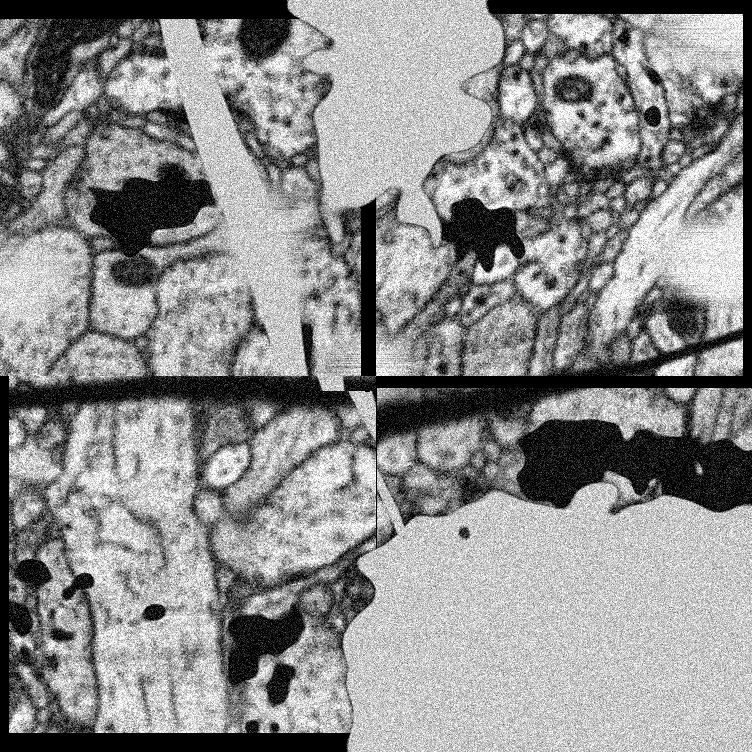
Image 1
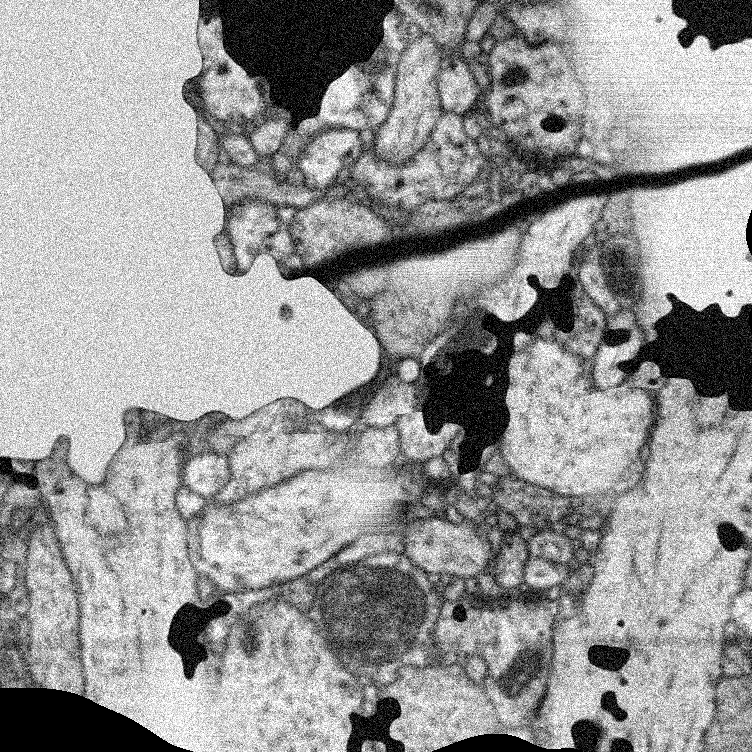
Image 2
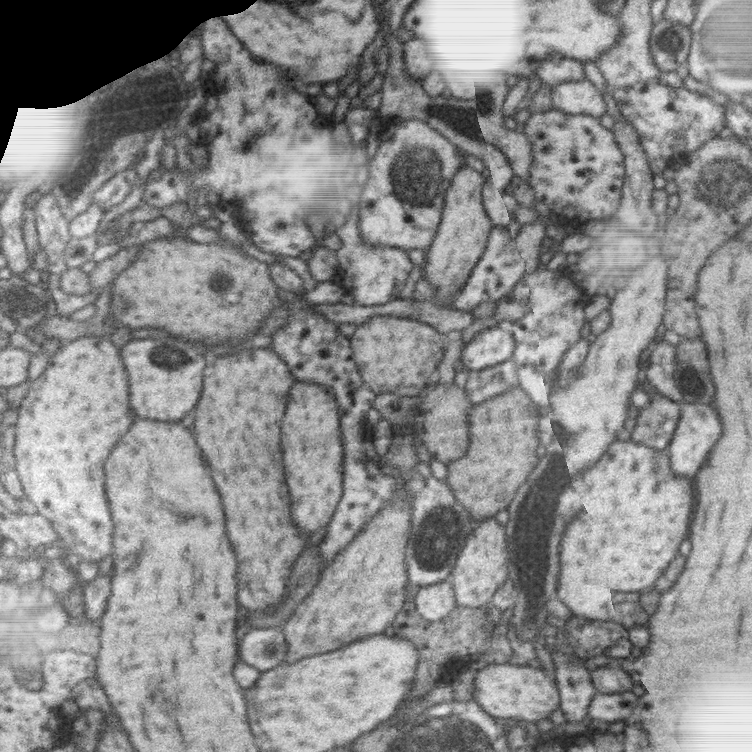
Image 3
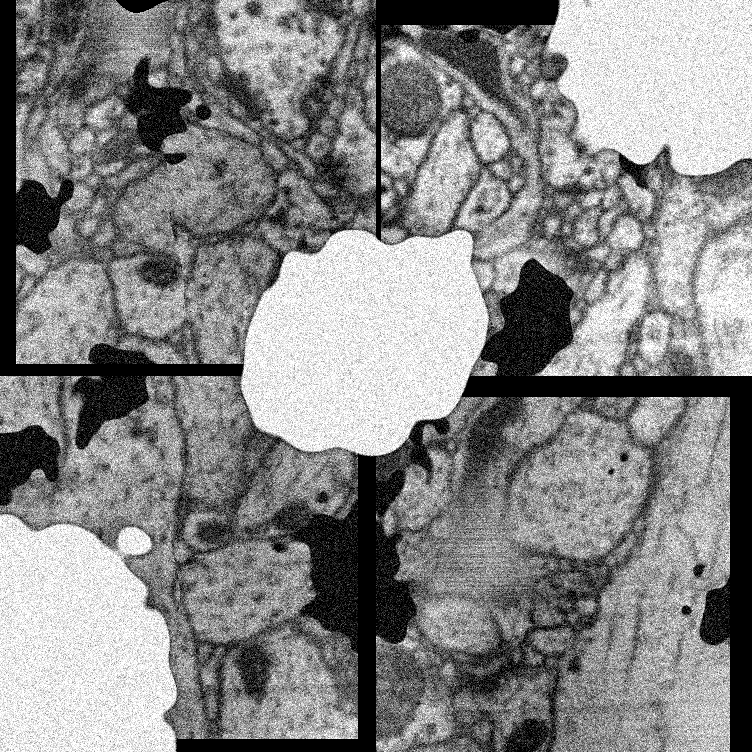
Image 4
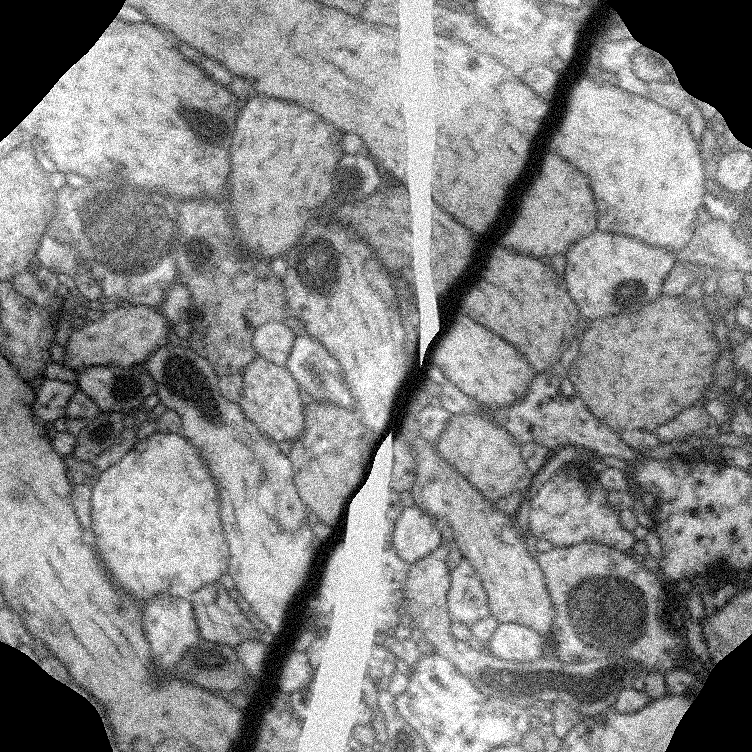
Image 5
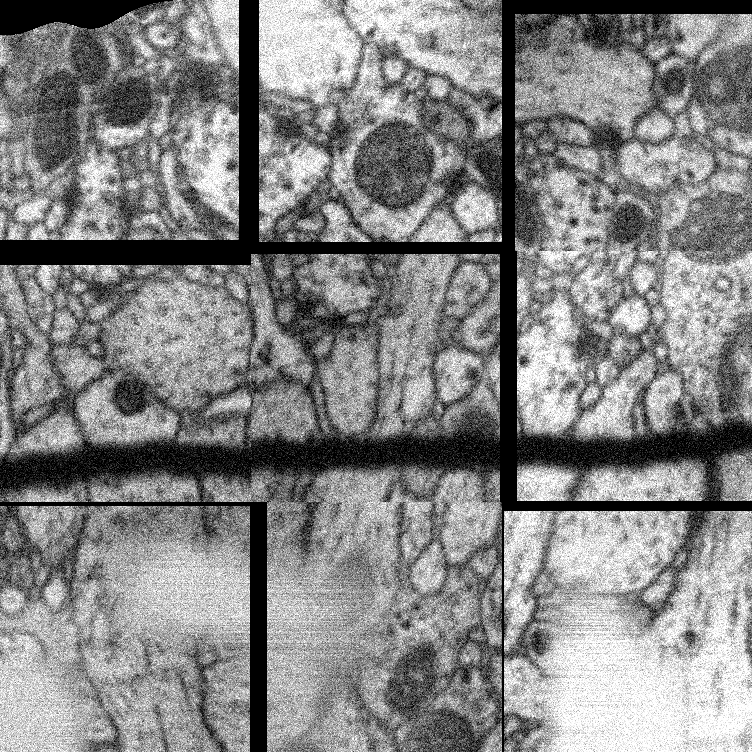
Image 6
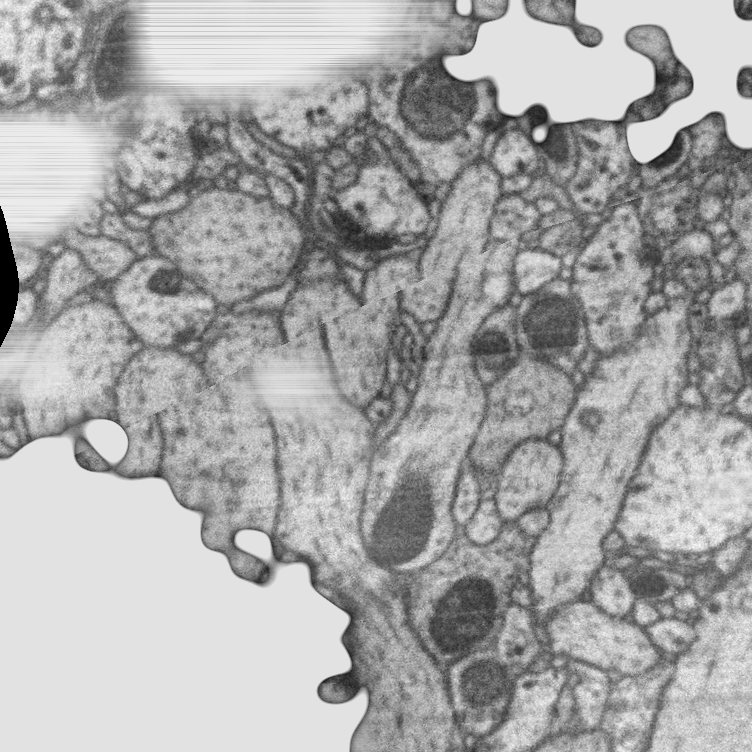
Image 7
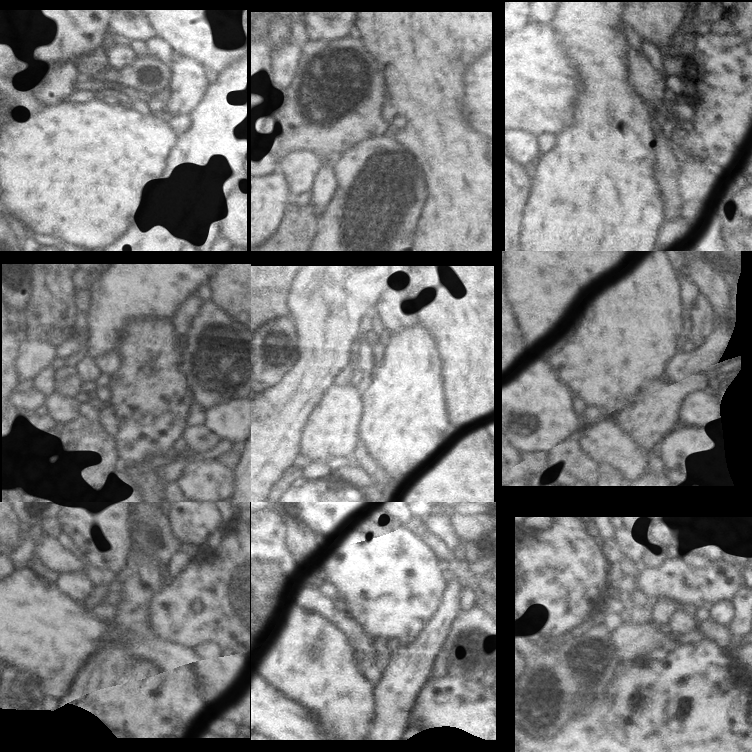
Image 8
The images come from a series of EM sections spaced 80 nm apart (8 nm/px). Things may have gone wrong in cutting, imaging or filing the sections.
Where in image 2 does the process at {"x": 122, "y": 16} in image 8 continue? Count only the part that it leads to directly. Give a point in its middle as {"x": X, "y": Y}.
{"x": 539, "y": 574}

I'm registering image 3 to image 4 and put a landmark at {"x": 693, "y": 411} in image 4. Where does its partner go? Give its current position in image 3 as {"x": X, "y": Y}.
{"x": 735, "y": 436}

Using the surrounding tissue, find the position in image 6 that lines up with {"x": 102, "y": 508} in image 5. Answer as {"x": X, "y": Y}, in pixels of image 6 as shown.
{"x": 646, "y": 568}

